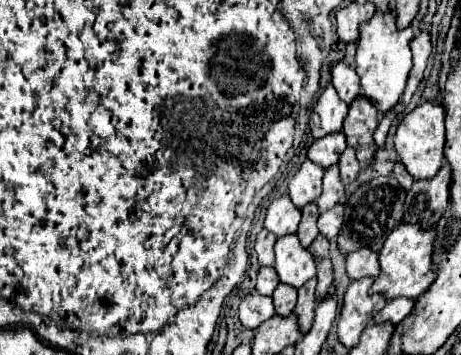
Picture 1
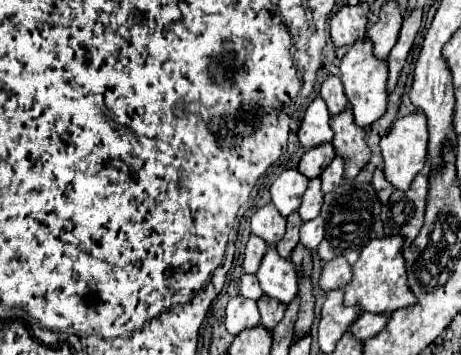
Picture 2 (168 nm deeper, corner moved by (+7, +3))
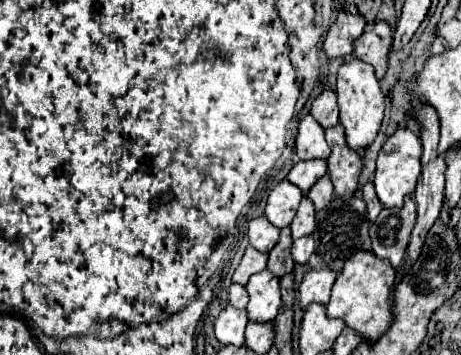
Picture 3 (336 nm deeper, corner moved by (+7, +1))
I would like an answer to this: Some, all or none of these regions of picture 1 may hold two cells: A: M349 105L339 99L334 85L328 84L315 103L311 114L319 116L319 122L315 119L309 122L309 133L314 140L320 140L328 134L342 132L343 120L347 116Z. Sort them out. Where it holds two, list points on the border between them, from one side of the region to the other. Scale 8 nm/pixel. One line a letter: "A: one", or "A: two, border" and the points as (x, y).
A: one

